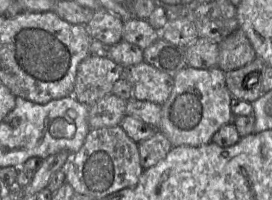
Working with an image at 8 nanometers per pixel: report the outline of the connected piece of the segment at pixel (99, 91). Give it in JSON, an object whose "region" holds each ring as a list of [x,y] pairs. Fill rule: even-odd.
{"region":[[[90,54],[78,66],[73,96],[90,106],[109,94],[114,84],[124,76],[122,66],[110,57]]]}

